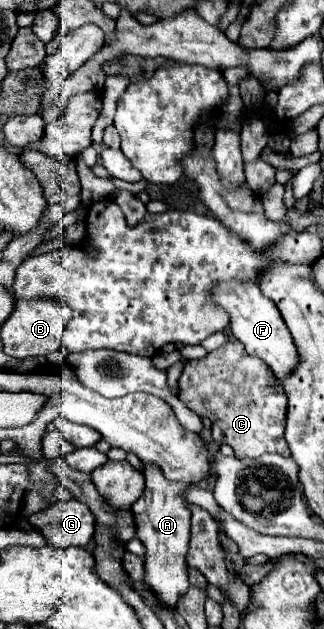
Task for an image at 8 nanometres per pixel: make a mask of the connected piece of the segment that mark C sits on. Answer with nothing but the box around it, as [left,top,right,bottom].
[178,340,290,458]

